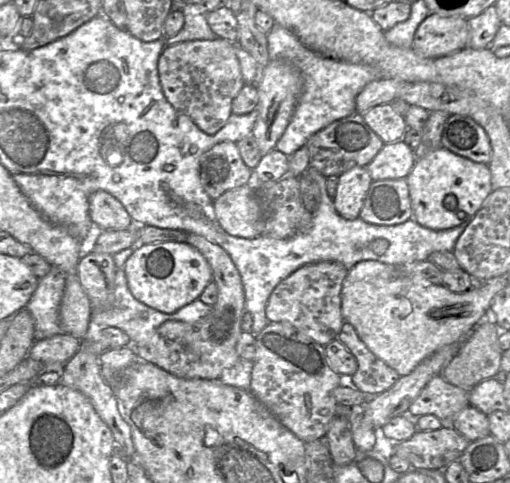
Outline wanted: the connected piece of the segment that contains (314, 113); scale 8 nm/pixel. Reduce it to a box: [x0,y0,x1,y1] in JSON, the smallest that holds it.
[266,24,380,156]

